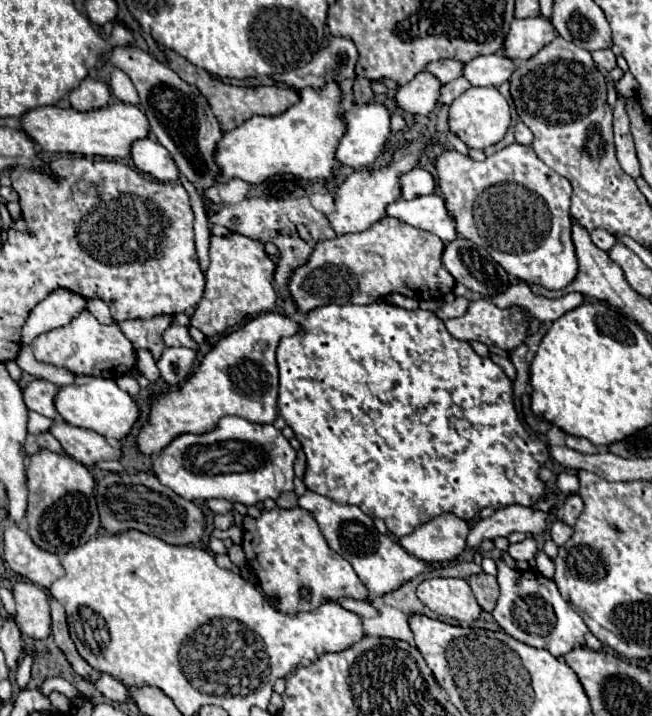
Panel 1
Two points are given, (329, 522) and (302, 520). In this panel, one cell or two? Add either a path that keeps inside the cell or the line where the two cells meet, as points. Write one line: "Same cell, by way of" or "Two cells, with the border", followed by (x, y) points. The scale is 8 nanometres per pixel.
Two cells, with the border (298, 505), (313, 514), (327, 544), (337, 554), (340, 554), (351, 563), (357, 576), (363, 581), (369, 592)

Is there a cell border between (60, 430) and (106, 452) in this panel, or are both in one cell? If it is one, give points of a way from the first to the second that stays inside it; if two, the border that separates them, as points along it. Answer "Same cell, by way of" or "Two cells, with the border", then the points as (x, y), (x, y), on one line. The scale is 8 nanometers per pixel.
Same cell, by way of (64, 431), (91, 444)

